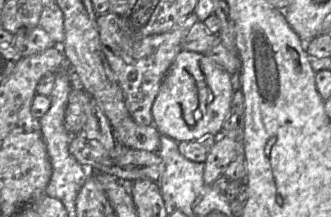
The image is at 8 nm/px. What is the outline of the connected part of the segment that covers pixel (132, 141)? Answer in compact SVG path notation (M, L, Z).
M127 117L113 130L117 143L128 148L157 152L160 145L160 133L154 125L139 125L132 117Z

